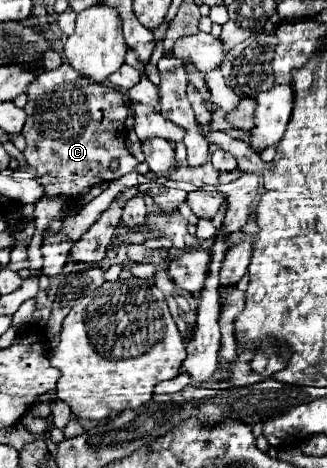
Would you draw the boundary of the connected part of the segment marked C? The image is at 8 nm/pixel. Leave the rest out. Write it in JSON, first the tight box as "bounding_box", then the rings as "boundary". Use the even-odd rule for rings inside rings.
{"bounding_box":[23,64,139,202],"boundary":[[[61,64],[55,70],[43,70],[39,78],[27,88],[27,122],[23,126],[23,136],[27,140],[27,148],[23,152],[25,160],[37,170],[37,180],[45,190],[47,198],[65,198],[81,202],[89,190],[99,182],[111,182],[123,176],[126,172],[132,172],[137,168],[139,162],[129,154],[125,146],[125,116],[127,116],[127,104],[123,102],[123,94],[111,86],[101,86],[95,82],[87,82],[87,78],[79,78],[71,66]],[[111,112],[117,114],[117,122],[113,122]],[[117,158],[120,167],[110,170],[110,162]]]}

